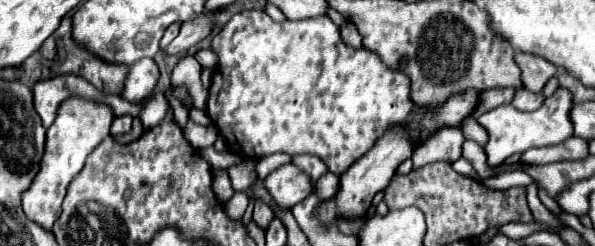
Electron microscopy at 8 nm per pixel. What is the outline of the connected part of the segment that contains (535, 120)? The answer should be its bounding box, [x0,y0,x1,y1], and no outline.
[477,87,573,167]

